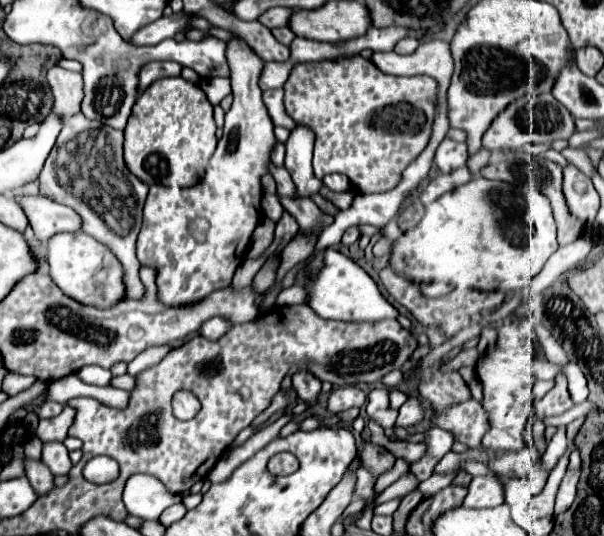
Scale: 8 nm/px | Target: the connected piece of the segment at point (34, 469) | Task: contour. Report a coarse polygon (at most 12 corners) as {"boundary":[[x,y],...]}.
{"boundary":[[24,457],[24,475],[38,495],[54,489],[42,461]]}

